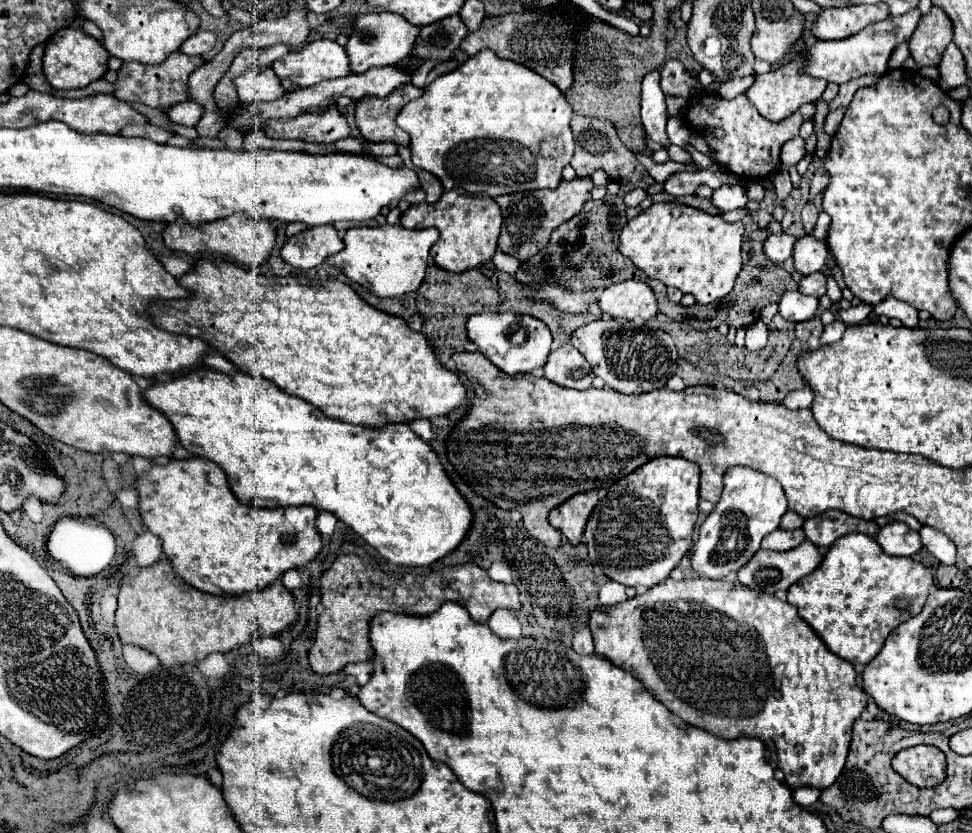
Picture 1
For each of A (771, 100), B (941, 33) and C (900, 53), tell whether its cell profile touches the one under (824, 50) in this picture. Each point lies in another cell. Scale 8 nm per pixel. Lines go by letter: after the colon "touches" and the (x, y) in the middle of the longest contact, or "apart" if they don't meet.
A: touches (810, 75)
B: touches (914, 29)
C: touches (891, 53)

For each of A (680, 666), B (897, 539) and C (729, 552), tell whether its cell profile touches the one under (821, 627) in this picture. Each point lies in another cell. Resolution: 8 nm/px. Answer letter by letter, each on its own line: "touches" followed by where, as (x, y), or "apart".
A: touches (817, 634)
B: touches (889, 554)
C: apart

